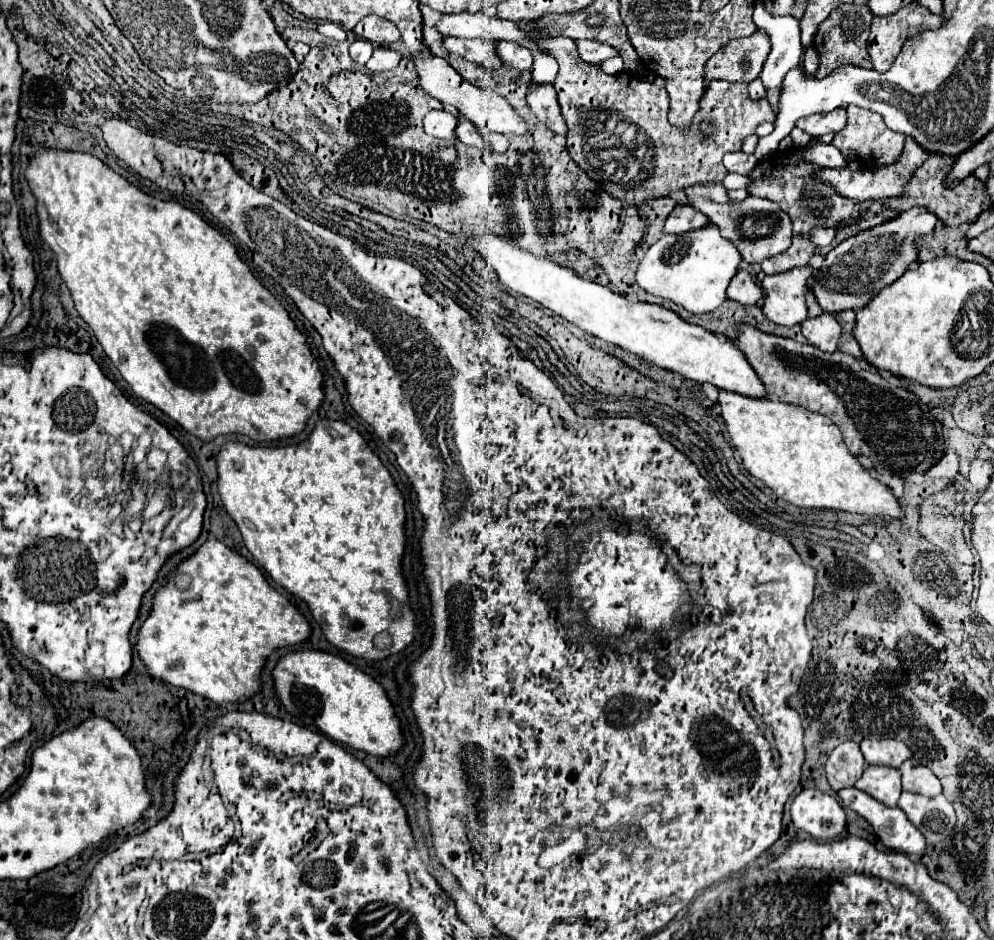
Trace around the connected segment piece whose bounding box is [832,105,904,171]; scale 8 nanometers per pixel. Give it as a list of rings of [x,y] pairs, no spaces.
[[[850,105],[846,107],[848,111],[848,125],[844,131],[836,133],[834,137],[834,147],[838,147],[842,151],[844,157],[848,157],[850,151],[856,151],[858,153],[858,159],[862,159],[860,163],[870,169],[870,171],[876,171],[880,167],[886,167],[890,163],[894,163],[898,159],[898,155],[902,153],[902,145],[904,145],[904,135],[902,133],[894,133],[886,127],[882,115],[878,113],[872,113],[868,109],[860,109],[856,105]]]

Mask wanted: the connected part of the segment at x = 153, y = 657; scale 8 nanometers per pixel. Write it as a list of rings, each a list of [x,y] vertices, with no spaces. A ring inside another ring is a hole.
[[[210,539],[178,567],[174,587],[166,585],[156,593],[152,613],[140,627],[136,647],[152,677],[224,705],[242,703],[260,693],[260,671],[268,655],[280,647],[304,643],[310,635],[312,627],[306,617],[268,585],[262,571],[254,563],[228,549],[224,543]]]

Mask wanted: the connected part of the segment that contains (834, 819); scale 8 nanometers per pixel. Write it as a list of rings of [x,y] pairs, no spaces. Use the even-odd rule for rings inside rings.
[[[802,789],[794,797],[790,813],[792,823],[814,839],[836,839],[846,829],[846,815],[840,803],[818,789]]]

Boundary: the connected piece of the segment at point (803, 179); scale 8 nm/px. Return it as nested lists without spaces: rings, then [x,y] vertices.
[[[792,145],[790,149],[776,151],[776,153],[768,155],[766,159],[758,161],[758,167],[754,167],[754,171],[748,175],[750,177],[748,193],[756,195],[756,197],[772,199],[774,203],[780,205],[780,209],[784,213],[790,215],[790,219],[794,223],[794,239],[792,239],[790,249],[762,261],[762,271],[766,275],[790,271],[794,267],[804,267],[816,249],[816,245],[810,241],[810,231],[814,227],[838,229],[838,227],[850,227],[850,225],[856,225],[862,221],[862,209],[858,207],[858,203],[848,197],[842,197],[828,183],[818,181],[816,179],[818,171],[820,171],[820,167],[814,167],[814,163],[802,161],[802,147]]]

